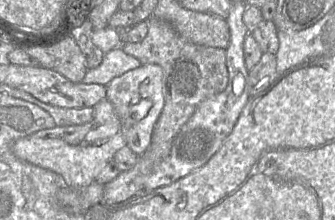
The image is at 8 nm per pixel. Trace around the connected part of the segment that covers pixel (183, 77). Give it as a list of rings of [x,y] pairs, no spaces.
[[[151,16],[146,37],[137,43],[122,44],[123,51],[137,58],[142,65],[157,64],[163,70],[165,103],[156,122],[151,144],[140,155],[135,166],[104,185],[102,203],[119,204],[135,195],[145,194],[144,184],[158,165],[170,154],[172,143],[182,126],[190,119],[200,102],[222,92],[228,84],[226,49],[197,45],[185,41],[173,26]]]

